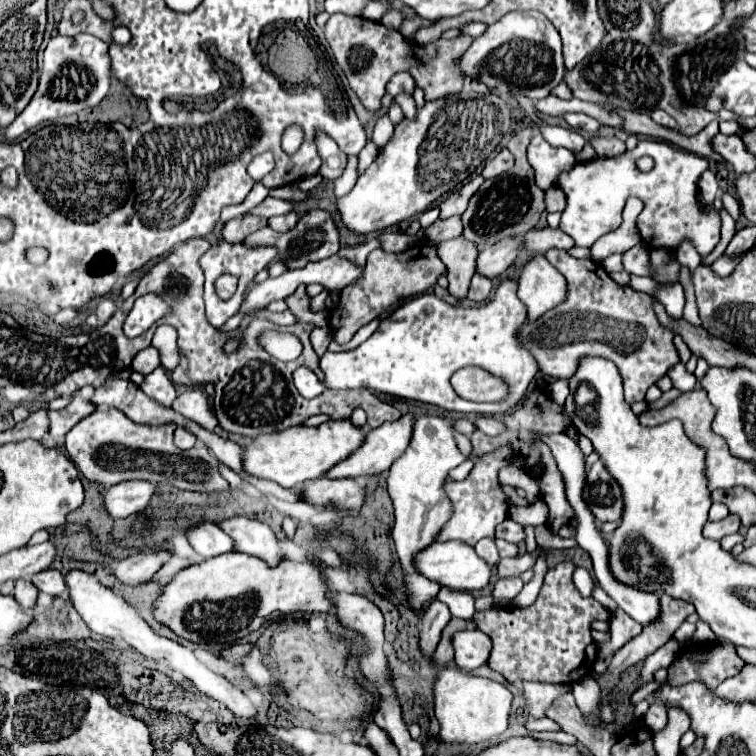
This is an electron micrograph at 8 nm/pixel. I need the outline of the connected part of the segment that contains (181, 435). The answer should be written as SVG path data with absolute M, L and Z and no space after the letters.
M181 428L175 430L175 446L177 448L189 450L189 448L195 446L195 442L197 442L197 438L193 438L193 434L189 434L187 430L181 430Z

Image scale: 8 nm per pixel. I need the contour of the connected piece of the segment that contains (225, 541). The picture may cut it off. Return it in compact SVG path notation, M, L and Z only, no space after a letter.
M209 520L191 524L183 532L185 532L189 544L193 546L193 550L203 558L213 558L213 556L219 556L233 548L233 540L217 524L209 522Z

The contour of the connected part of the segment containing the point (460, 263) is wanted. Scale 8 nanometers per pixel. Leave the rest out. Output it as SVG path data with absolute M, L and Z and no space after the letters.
M459 236L447 242L437 244L439 258L447 266L447 278L449 278L449 292L451 296L463 300L469 290L469 282L473 274L477 272L477 256L479 246L475 242L469 242L467 238Z

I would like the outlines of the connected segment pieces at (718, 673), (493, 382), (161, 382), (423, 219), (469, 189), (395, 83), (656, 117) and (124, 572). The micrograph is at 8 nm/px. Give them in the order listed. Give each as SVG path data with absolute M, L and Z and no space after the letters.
M721 640L715 648L685 650L669 666L669 684L687 684L701 680L709 690L715 690L723 680L735 676L745 664L737 654L733 644Z
M461 368L453 374L451 384L455 392L465 400L475 402L503 402L509 396L507 384L503 378L489 374L483 368Z
M155 368L151 374L147 374L139 388L143 392L149 392L149 398L161 402L163 406L171 406L175 400L175 386L165 368Z
M431 206L431 208L425 210L417 220L419 220L421 228L429 228L437 218L439 218L439 208L437 208L437 206Z
M475 176L469 180L461 190L455 190L449 198L445 198L439 208L441 208L441 218L451 218L451 216L461 216L467 208L469 198L479 190L479 186L485 182L483 176Z
M399 72L399 74L395 74L391 80L389 80L389 84L387 84L387 92L395 98L399 92L411 92L413 94L413 90L415 90L415 82L413 82L413 76L409 74L409 72Z
M655 110L653 114L651 114L651 118L653 118L653 122L657 122L657 124L661 124L661 126L667 126L667 128L677 128L677 122L675 122L675 118L671 118L667 112L663 112L663 110Z
M145 550L135 552L129 558L115 564L115 576L125 584L137 584L149 580L173 554L169 550Z

